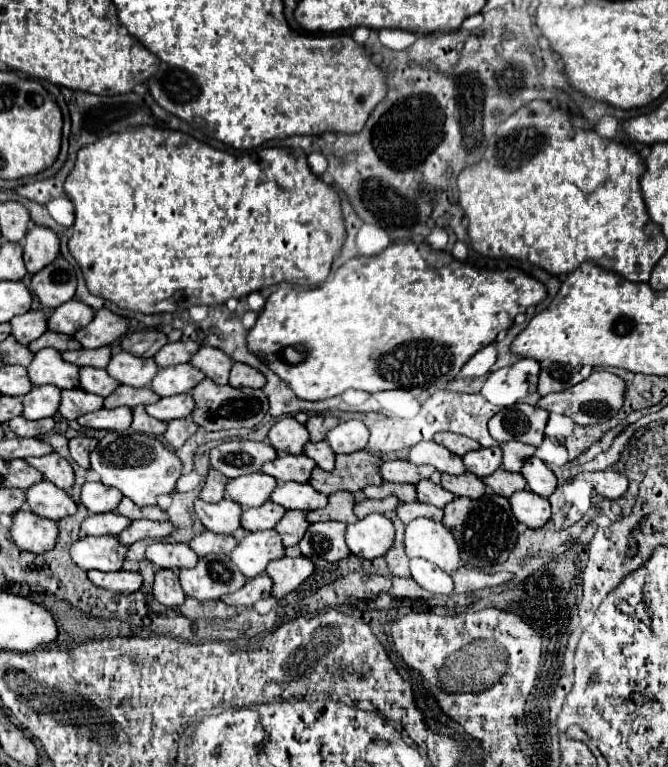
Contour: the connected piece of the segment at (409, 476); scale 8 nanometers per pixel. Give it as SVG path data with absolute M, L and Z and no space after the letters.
M383 461L379 465L379 475L385 481L395 483L417 483L421 479L429 479L435 469L429 465L411 465L409 461Z

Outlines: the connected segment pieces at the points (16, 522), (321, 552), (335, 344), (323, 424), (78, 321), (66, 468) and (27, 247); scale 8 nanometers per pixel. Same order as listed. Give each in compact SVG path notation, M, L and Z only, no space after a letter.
M25 509L13 513L11 539L19 549L35 555L45 553L55 547L55 537L57 537L55 521L35 517L31 511L25 511Z
M325 521L313 523L307 527L307 533L299 541L299 549L307 559L323 559L323 561L341 561L349 557L349 549L345 545L345 523Z
M391 243L379 255L349 259L335 273L331 273L319 287L305 289L305 287L291 285L291 283L279 283L277 287L273 287L271 295L267 297L267 303L265 303L263 311L257 317L255 327L247 333L247 349L251 353L255 353L279 379L283 379L299 399L307 399L307 401L329 399L329 397L341 395L347 389L361 389L361 391L367 391L367 393L375 393L375 391L385 391L385 389L415 389L415 387L427 389L431 385L443 387L443 385L447 385L451 379L455 379L459 375L461 367L479 349L493 343L499 331L507 331L513 325L513 319L519 313L525 313L527 307L541 303L545 299L545 295L547 295L545 287L537 279L523 273L521 269L507 269L507 271L477 269L471 263L455 261L445 251L435 253L425 243Z
M309 415L305 427L309 429L309 435L311 435L311 441L323 441L327 431L333 429L335 425L339 423L337 417L323 417L323 415Z
M71 299L63 305L59 305L49 321L47 321L47 327L49 331L53 333L61 333L61 335L73 335L77 329L85 327L91 319L93 319L93 309L77 299Z
M49 453L45 457L27 457L25 463L29 463L31 467L35 467L37 471L43 473L43 479L45 481L51 481L53 485L57 485L59 489L65 489L69 491L71 485L73 485L73 469L71 465L59 457L57 453Z
M35 225L27 231L23 239L23 261L29 275L37 273L45 265L49 265L59 253L59 237L41 225Z

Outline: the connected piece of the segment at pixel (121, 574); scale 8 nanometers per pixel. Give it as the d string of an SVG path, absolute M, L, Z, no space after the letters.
M87 571L87 577L97 587L103 587L103 589L109 589L109 591L123 591L123 593L137 591L143 583L141 575L131 573L131 571L113 571L113 573Z

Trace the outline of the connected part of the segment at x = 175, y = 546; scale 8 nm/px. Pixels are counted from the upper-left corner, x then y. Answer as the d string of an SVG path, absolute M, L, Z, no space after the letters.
M153 541L147 547L145 553L147 561L153 563L155 567L163 567L163 569L183 569L183 567L195 567L195 561L199 559L187 543L169 543L169 541Z

